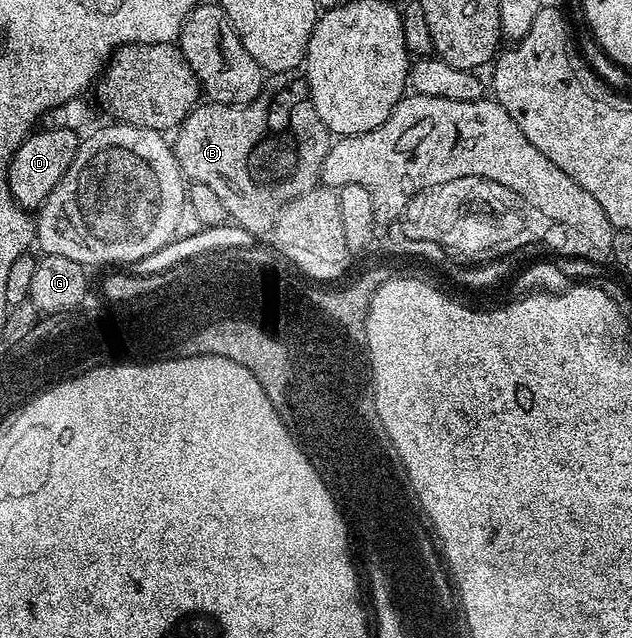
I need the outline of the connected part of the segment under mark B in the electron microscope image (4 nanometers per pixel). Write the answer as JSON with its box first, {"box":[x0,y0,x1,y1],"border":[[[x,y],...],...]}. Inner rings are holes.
{"box":[172,73,332,237],"border":[[[274,73],[263,82],[262,91],[250,103],[237,103],[236,105],[228,105],[227,103],[211,103],[203,102],[190,112],[190,116],[176,128],[176,134],[172,139],[174,148],[174,156],[178,162],[183,176],[187,180],[199,183],[200,185],[208,185],[208,189],[212,189],[212,193],[216,193],[216,197],[220,197],[220,201],[224,201],[224,209],[227,216],[237,226],[242,227],[252,236],[261,237],[262,234],[273,232],[276,225],[276,217],[284,209],[284,205],[288,205],[288,201],[292,201],[296,197],[300,197],[304,193],[308,193],[312,188],[319,186],[322,178],[322,166],[324,165],[324,157],[328,157],[332,136],[329,129],[324,125],[324,121],[320,121],[320,113],[316,113],[316,105],[310,99],[310,86],[306,84],[305,78],[299,77],[294,73]]]}

